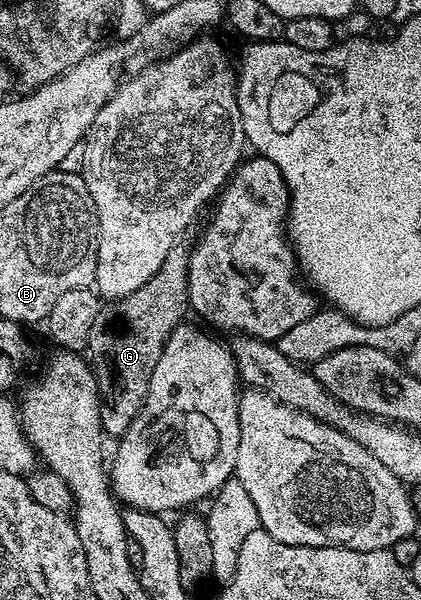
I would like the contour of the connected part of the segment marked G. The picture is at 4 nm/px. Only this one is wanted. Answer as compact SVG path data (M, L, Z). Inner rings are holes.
M181 239L174 247L170 247L166 259L162 259L162 267L158 267L158 271L154 271L154 275L150 275L150 279L146 279L146 283L142 283L138 291L130 291L130 295L101 304L98 319L94 319L94 327L90 327L86 353L90 358L92 371L96 374L105 434L123 435L130 427L130 423L134 423L138 411L144 406L150 379L154 375L154 367L158 367L158 359L162 355L166 339L175 331L176 326L181 324L183 317L180 316L186 311L189 312L188 268L192 250L189 242L186 242L187 240Z

